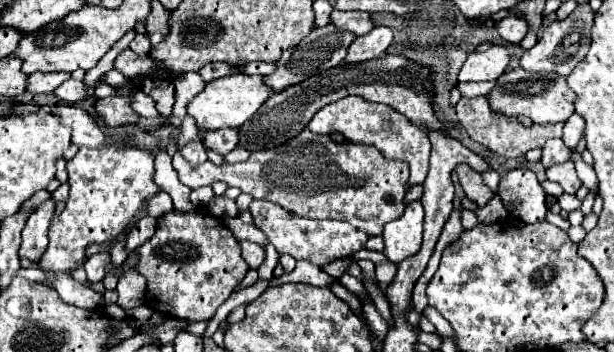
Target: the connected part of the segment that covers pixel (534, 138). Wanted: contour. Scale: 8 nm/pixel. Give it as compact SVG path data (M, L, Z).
M479 95L477 99L465 99L461 97L457 103L457 117L461 121L461 125L465 127L465 131L469 133L469 137L477 143L481 143L483 147L491 149L493 153L499 153L505 159L515 159L515 157L523 157L529 149L537 149L543 147L547 139L551 137L561 137L561 123L553 123L553 125L531 125L525 127L521 125L517 119L509 119L505 115L493 115L493 109L489 107L489 97L487 95Z

